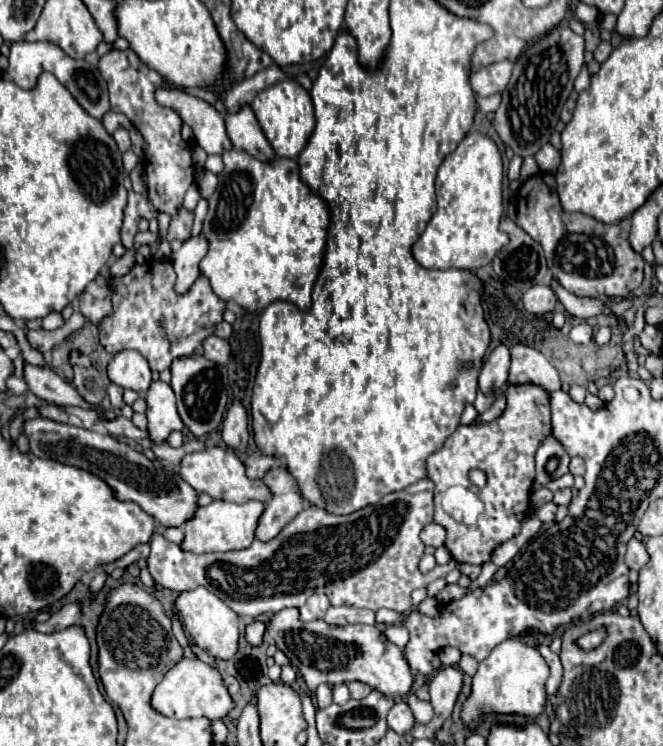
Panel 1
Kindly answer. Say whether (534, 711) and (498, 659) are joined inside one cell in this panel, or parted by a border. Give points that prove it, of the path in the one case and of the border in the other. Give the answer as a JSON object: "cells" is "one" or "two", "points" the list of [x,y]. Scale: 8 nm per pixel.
{"cells":"one","points":[[524,700],[506,659]]}

